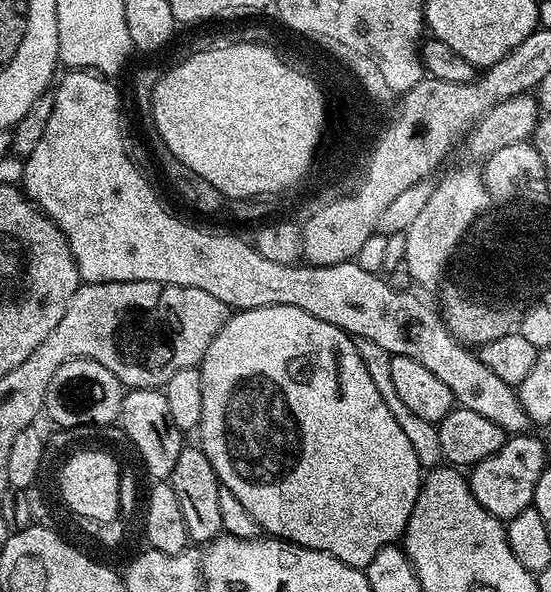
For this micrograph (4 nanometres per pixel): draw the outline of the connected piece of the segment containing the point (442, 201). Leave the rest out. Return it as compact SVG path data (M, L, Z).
M468 163L465 169L456 169L435 182L435 189L426 207L410 223L405 235L405 253L402 263L410 271L413 282L419 285L439 286L445 280L446 270L455 254L456 246L464 240L468 228L490 208L490 198L484 189L481 170Z

